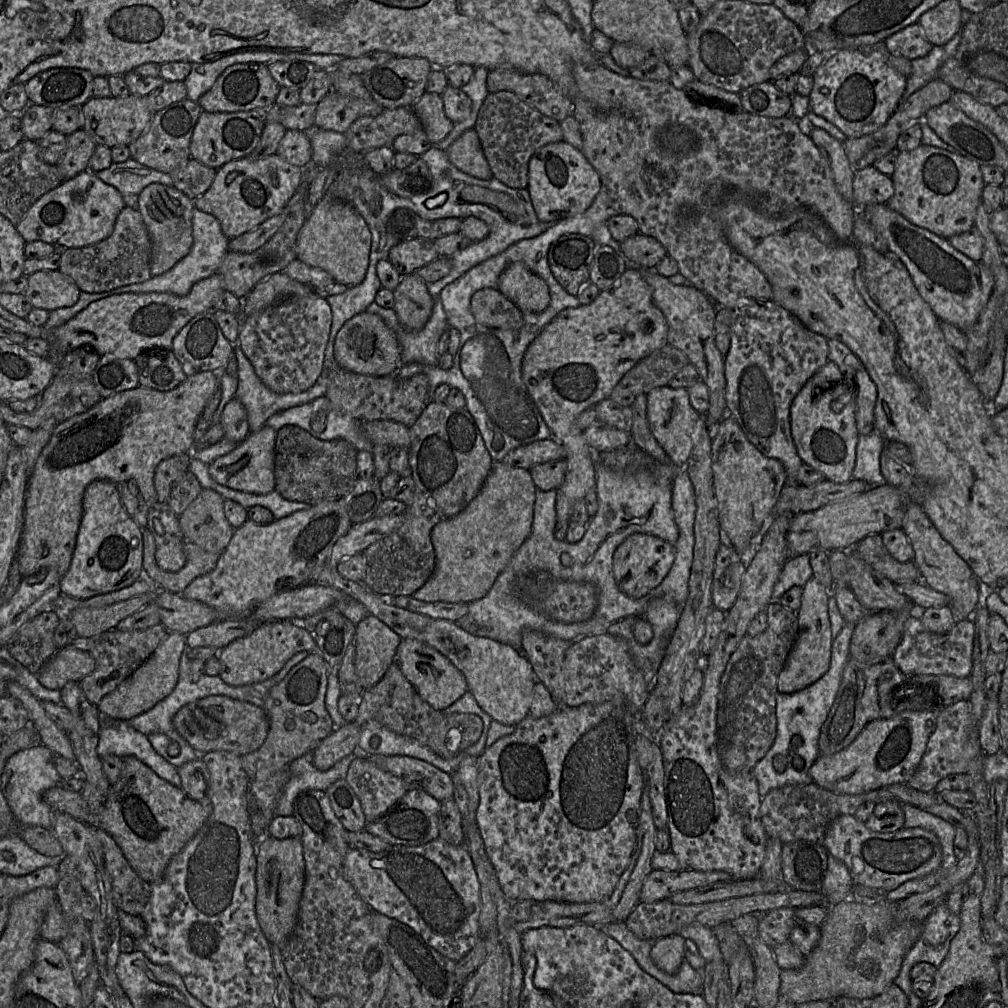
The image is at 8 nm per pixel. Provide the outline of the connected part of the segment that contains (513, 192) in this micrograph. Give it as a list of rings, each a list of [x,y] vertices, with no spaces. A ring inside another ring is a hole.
[[[451,163],[451,167],[448,167],[448,168],[453,171],[454,179],[451,180],[449,176],[445,177],[444,173],[440,175],[439,179],[434,179],[433,186],[432,186],[432,193],[427,194],[427,200],[430,198],[436,197],[436,195],[439,195],[440,193],[446,193],[448,194],[447,200],[449,200],[449,209],[453,208],[453,203],[456,203],[457,201],[453,201],[453,189],[450,189],[450,188],[452,188],[452,185],[456,180],[462,180],[468,186],[475,186],[482,189],[492,190],[497,193],[505,194],[505,196],[504,196],[504,199],[492,199],[492,195],[489,195],[491,197],[485,196],[485,198],[482,198],[484,201],[482,203],[482,207],[478,207],[478,206],[472,207],[472,203],[470,203],[470,201],[468,202],[464,200],[464,213],[442,215],[441,219],[459,218],[464,220],[469,217],[476,217],[486,222],[486,224],[489,227],[489,234],[485,239],[481,241],[473,242],[467,248],[453,254],[450,257],[452,266],[449,274],[436,282],[427,284],[428,291],[434,298],[437,298],[439,296],[441,290],[446,285],[458,279],[460,276],[462,276],[465,272],[467,272],[472,267],[488,260],[491,257],[494,257],[502,253],[510,246],[522,240],[534,238],[543,234],[545,231],[550,229],[553,224],[555,224],[555,223],[545,223],[545,222],[539,221],[539,219],[536,216],[536,213],[530,198],[530,194],[527,189],[510,188],[495,178],[490,180],[481,180],[481,179],[475,178],[466,173],[463,173],[462,171],[457,169],[452,163]],[[508,198],[511,198],[516,203],[523,204],[526,210],[524,217],[515,217],[515,214],[507,214],[507,217],[503,215],[504,213],[500,209],[501,203],[505,202],[505,200],[507,200]]]

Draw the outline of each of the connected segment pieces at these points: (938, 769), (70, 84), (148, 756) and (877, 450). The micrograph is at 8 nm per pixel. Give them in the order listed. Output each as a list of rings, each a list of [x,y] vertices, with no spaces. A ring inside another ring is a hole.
[[[961,700],[937,711],[937,723],[931,734],[919,765],[908,780],[908,784],[923,792],[933,792],[937,783],[950,774],[966,774],[970,763],[983,758],[978,738],[978,729],[974,729],[971,707],[967,700]]]
[[[56,67],[42,71],[24,85],[30,104],[54,110],[81,106],[93,96],[95,76],[85,69]]]
[[[103,717],[97,752],[100,757],[108,754],[122,758],[135,756],[160,778],[173,786],[181,787],[178,768],[156,752],[147,735],[137,731],[126,721]]]
[[[876,430],[868,435],[859,436],[853,479],[862,480],[870,487],[887,483],[880,469],[880,455],[886,442]]]

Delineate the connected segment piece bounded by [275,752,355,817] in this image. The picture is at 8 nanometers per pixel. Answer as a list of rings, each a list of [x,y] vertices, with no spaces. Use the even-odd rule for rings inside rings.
[[[312,752],[297,758],[289,765],[290,778],[278,799],[275,814],[277,816],[292,816],[294,800],[307,790],[326,790],[334,782],[345,779],[350,763],[355,756],[348,755],[340,759],[327,771],[320,771],[313,765]]]

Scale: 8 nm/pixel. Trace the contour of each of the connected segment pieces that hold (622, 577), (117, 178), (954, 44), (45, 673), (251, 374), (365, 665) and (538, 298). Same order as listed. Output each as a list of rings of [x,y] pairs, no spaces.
[[[634,533],[627,537],[613,554],[615,582],[625,595],[638,599],[660,585],[675,560],[674,545],[651,534]]]
[[[131,157],[125,162],[113,162],[109,168],[93,173],[121,194],[139,194],[152,183],[173,186],[170,174],[149,168]]]
[[[962,29],[946,44],[933,46],[926,56],[911,60],[912,71],[907,77],[902,100],[906,100],[914,92],[936,78],[938,70],[943,63],[956,53],[961,36]]]
[[[61,648],[37,673],[38,681],[50,690],[61,690],[68,682],[79,682],[95,669],[89,652]]]
[[[238,342],[232,343],[232,345],[234,354],[237,359],[236,377],[238,380],[238,386],[236,391],[236,398],[243,404],[247,411],[250,432],[258,431],[265,425],[266,421],[272,415],[280,411],[294,406],[306,404],[312,400],[325,396],[328,386],[328,378],[324,372],[310,388],[303,392],[279,394],[270,390],[257,376],[252,364],[240,349]]]
[[[368,615],[355,628],[355,671],[363,690],[373,687],[396,660],[401,637],[381,620]]]
[[[520,261],[510,264],[502,272],[497,289],[521,311],[539,313],[550,302],[546,282]]]

